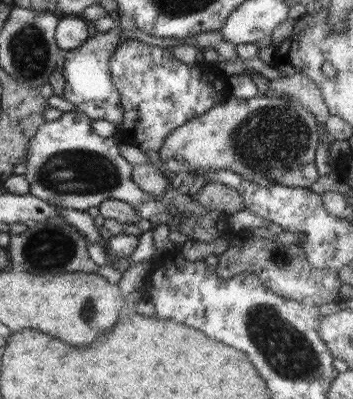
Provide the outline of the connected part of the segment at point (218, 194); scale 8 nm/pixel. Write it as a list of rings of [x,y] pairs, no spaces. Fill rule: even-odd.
[[[219,182],[205,184],[194,197],[202,206],[225,212],[227,215],[245,209],[243,196],[236,189]]]

